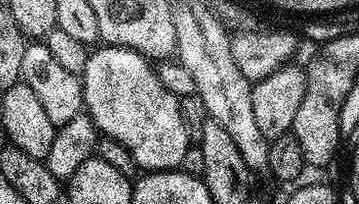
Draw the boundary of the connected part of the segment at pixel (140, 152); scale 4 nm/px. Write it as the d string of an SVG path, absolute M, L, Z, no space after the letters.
M97 47L89 51L88 61L82 73L82 83L84 107L88 115L103 135L122 142L122 146L130 150L137 169L166 172L180 168L182 157L186 155L190 143L180 114L180 101L173 92L166 90L166 86L162 86L147 56L129 48Z

